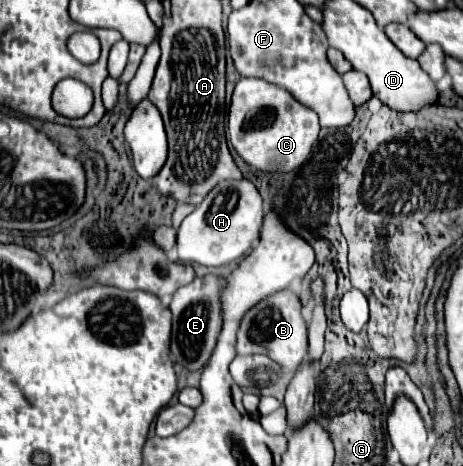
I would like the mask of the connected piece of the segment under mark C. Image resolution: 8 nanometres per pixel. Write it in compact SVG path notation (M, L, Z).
M241 78L231 98L227 132L235 152L249 166L261 172L291 172L309 158L319 136L319 122L311 108L299 104L279 86L259 82L259 78Z

